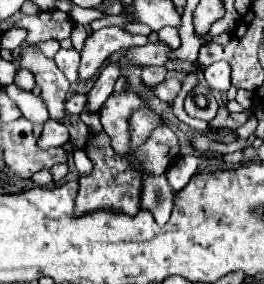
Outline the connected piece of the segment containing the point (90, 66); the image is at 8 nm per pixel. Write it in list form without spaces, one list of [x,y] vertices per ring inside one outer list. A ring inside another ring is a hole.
[[[103,27],[95,31],[81,51],[81,67],[79,67],[79,79],[87,81],[91,79],[105,59],[109,59],[115,51],[123,51],[135,45],[143,45],[143,35],[131,35],[125,31],[125,27]]]

